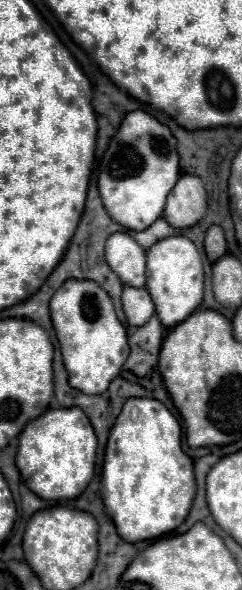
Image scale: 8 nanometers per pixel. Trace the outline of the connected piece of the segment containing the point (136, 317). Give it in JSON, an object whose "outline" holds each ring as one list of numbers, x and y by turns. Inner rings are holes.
{"outline":[[124,286,122,292,122,308,130,326,144,326,150,316,154,314,152,298,148,296,146,288,132,288]]}

